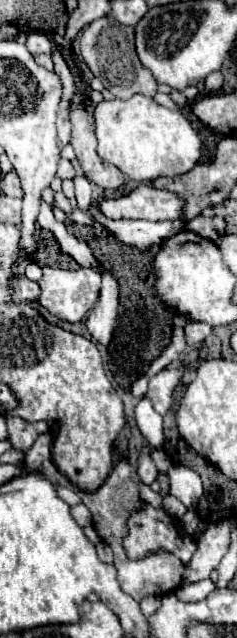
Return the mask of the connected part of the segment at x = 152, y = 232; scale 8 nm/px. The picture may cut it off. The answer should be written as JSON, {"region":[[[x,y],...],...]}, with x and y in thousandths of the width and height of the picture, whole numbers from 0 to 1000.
{"region":[[[409,324],[384,328],[392,340],[485,371],[519,375],[561,375],[586,390],[629,390],[662,375],[705,375],[722,371],[747,359],[781,356],[781,343],[730,343],[730,346],[679,346],[679,350],[637,350],[637,346],[477,346],[443,343]]]}

